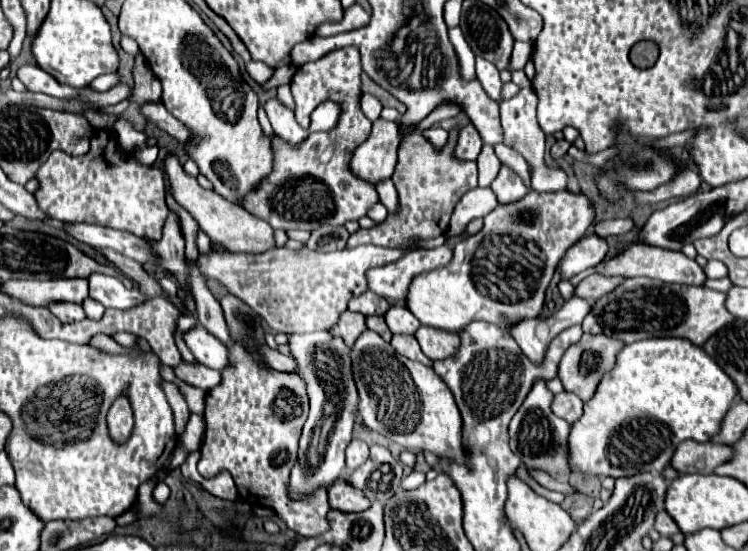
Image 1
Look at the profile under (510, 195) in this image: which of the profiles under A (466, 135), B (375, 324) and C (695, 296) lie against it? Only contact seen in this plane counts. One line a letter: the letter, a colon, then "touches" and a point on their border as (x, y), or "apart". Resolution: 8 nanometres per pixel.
A: apart
B: apart
C: apart

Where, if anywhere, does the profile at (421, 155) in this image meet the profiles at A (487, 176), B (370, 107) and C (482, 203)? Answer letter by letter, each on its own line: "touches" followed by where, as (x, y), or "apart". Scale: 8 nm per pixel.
A: touches (477, 171)
B: apart
C: touches (462, 196)

